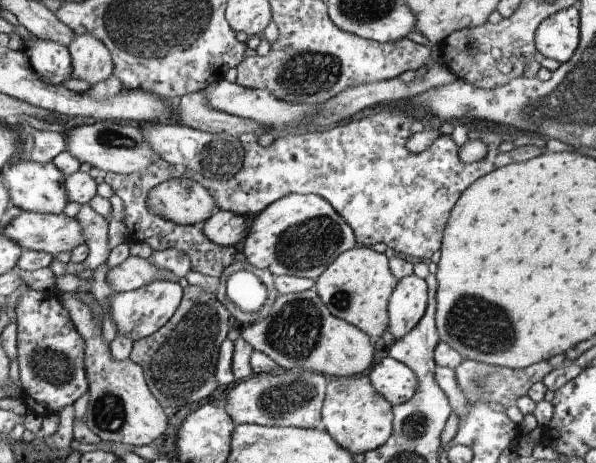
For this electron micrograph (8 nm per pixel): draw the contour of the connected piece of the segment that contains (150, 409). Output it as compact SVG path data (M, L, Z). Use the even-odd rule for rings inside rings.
M57 292L57 297L69 311L75 327L86 337L86 370L89 373L90 398L84 421L102 441L122 442L144 446L162 436L168 417L153 391L145 381L142 367L129 358L119 361L113 357L110 347L102 336L97 319L83 301L74 293Z

